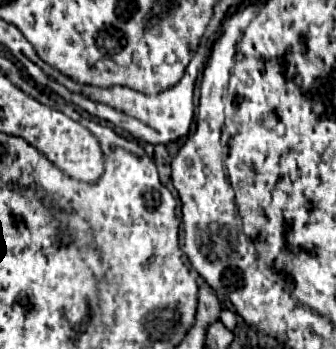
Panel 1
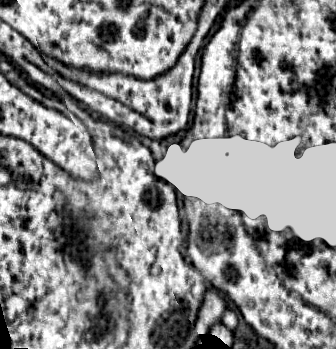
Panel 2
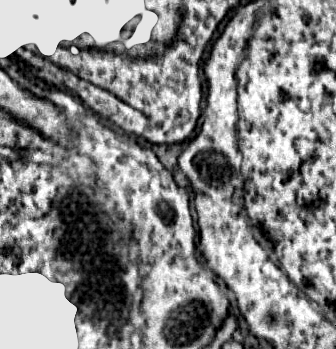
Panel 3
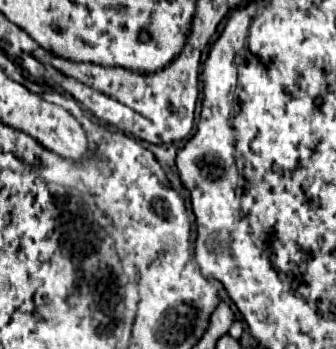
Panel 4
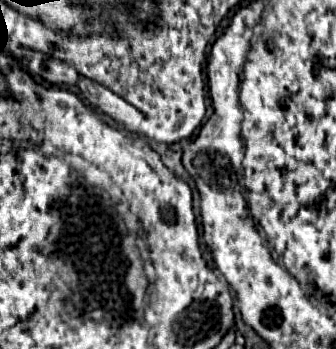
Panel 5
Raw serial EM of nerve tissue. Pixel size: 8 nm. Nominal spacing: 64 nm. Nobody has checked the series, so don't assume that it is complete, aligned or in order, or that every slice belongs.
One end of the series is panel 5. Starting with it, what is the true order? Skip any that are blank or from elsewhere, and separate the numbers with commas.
5, 3, 4, 2, 1

